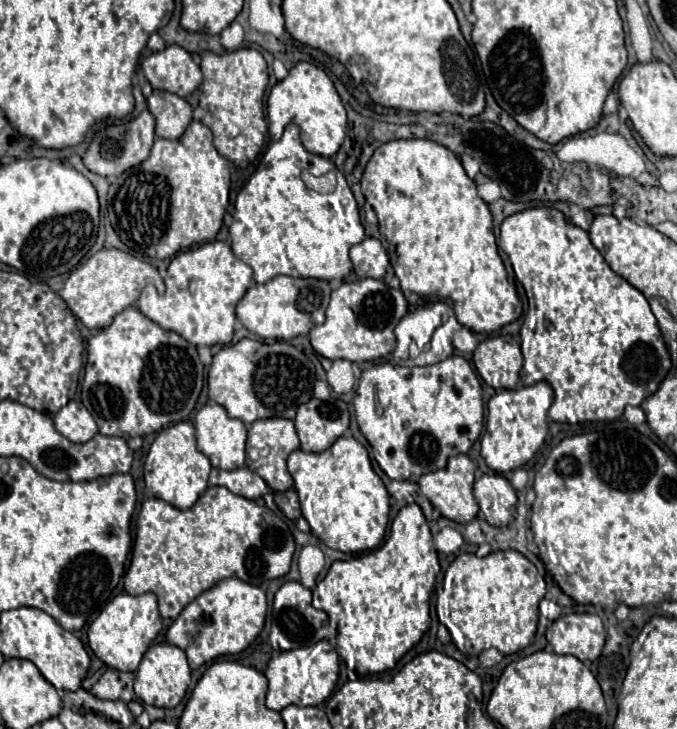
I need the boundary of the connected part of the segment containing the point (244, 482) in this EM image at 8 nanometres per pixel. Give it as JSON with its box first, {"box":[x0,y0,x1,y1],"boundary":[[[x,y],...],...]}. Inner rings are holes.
{"box":[210,467,270,499],"boundary":[[[240,467],[234,471],[222,471],[222,469],[212,469],[210,473],[210,485],[222,485],[226,489],[230,489],[232,493],[246,497],[246,499],[260,499],[262,495],[266,495],[270,489],[266,485],[266,481],[252,473],[248,467]]]}

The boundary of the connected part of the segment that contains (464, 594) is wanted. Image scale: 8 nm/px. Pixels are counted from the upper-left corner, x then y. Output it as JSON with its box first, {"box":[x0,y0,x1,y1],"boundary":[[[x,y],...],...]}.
{"box":[436,543,546,656],"boundary":[[[484,543],[476,555],[460,553],[445,571],[442,592],[436,595],[440,623],[448,629],[456,647],[469,656],[478,656],[488,647],[496,647],[502,655],[528,647],[536,635],[539,603],[546,595],[544,581],[522,553],[514,549],[490,551],[492,547]]]}

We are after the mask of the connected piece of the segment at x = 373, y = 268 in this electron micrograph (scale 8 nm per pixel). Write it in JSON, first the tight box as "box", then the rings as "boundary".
{"box":[350,237,390,279],"boundary":[[[366,237],[362,243],[354,245],[350,249],[350,259],[352,259],[352,265],[354,265],[354,273],[360,279],[364,279],[364,277],[384,279],[386,269],[390,265],[386,249],[374,237]]]}

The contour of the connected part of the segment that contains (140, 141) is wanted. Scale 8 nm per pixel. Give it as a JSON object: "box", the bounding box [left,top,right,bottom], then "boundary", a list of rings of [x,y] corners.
{"box":[82,111,154,177],"boundary":[[[142,111],[138,117],[126,123],[104,125],[102,129],[98,129],[82,159],[84,159],[84,165],[96,175],[102,175],[102,177],[120,175],[128,171],[128,167],[142,163],[150,155],[152,143],[154,143],[154,117],[150,111]]]}

